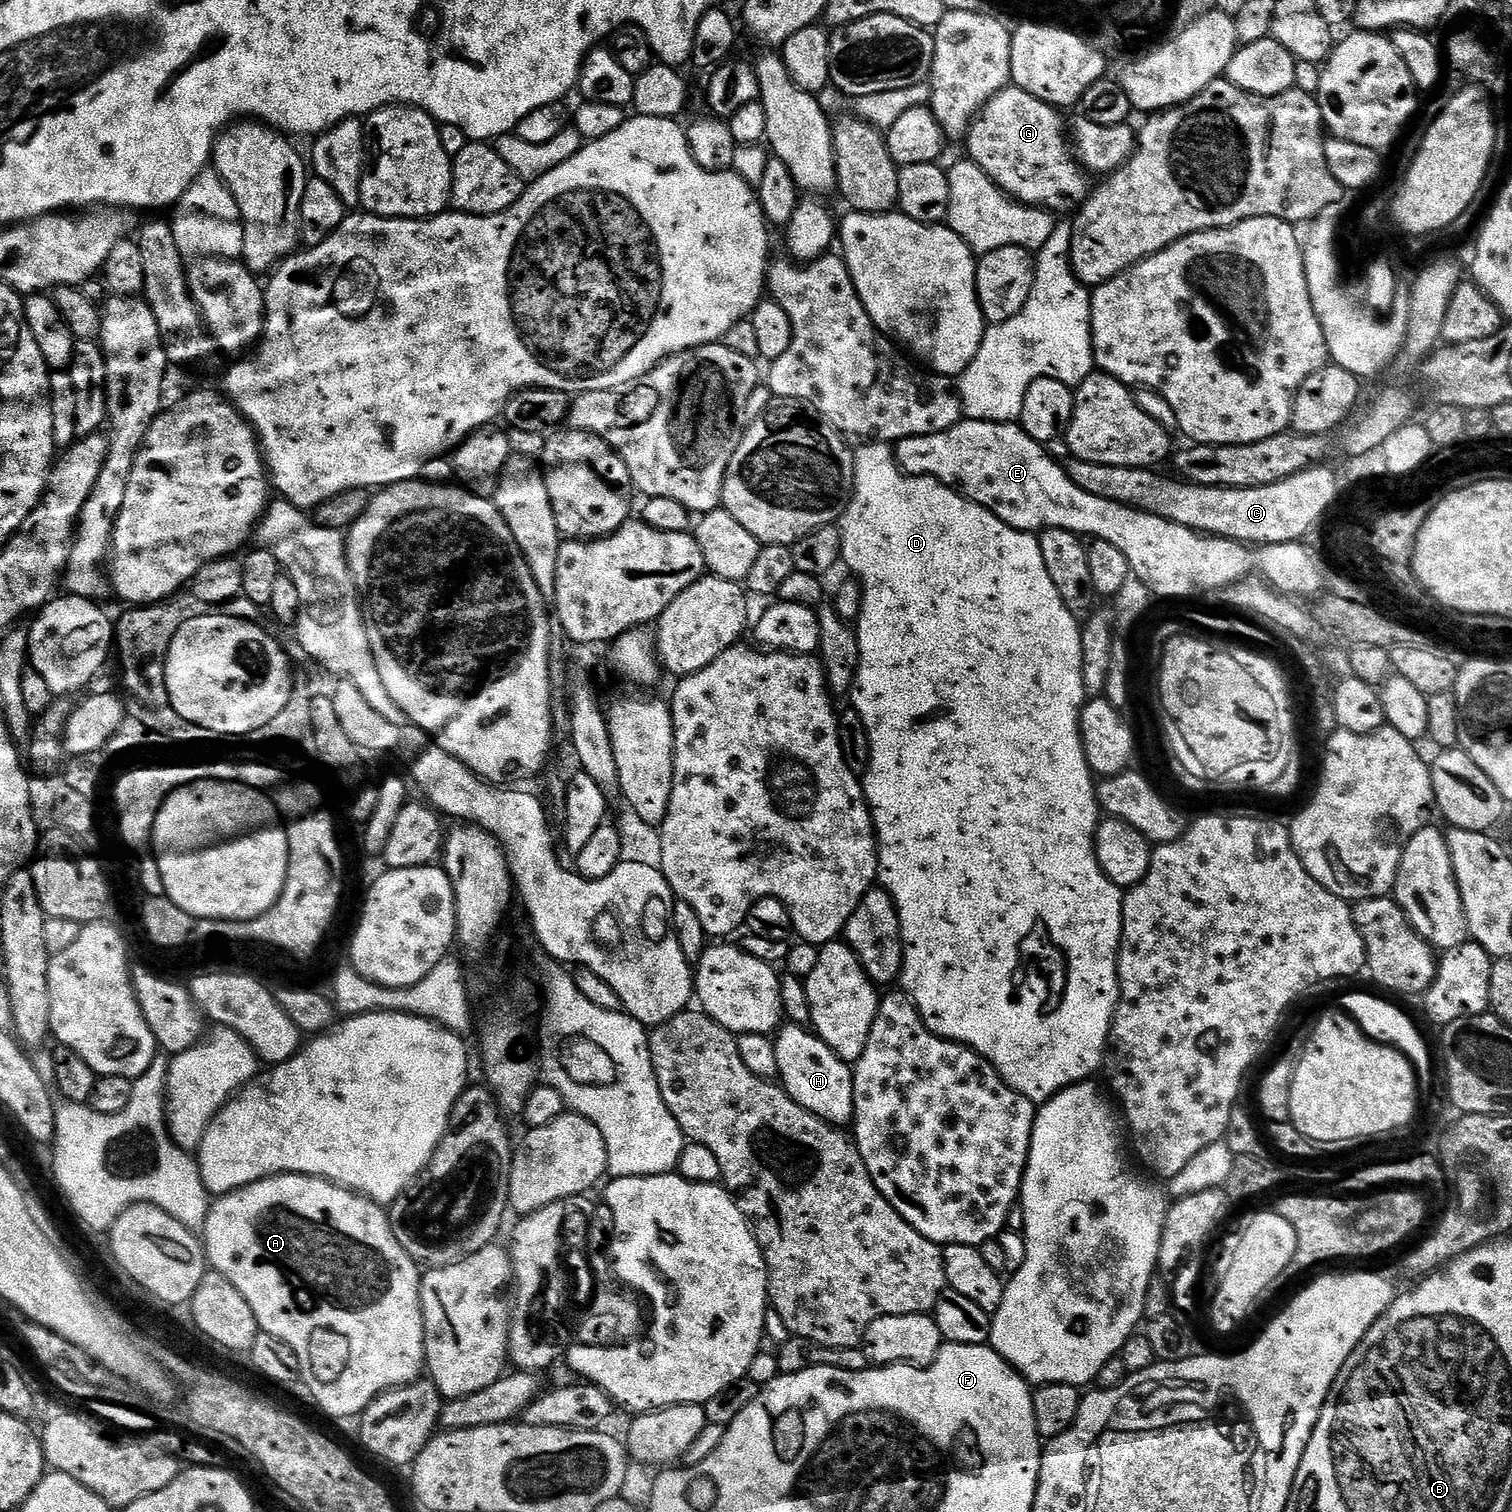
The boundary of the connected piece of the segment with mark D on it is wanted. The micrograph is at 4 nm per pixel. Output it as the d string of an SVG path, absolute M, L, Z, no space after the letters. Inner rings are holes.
M864 442L859 446L861 448L857 450L856 457L852 460L852 501L849 502L848 509L844 512L844 521L838 528L839 555L844 560L845 558L848 559L848 564L854 571L860 572L858 580L863 589L862 609L868 610L872 604L872 624L867 624L864 618L857 619L854 624L856 641L860 651L860 663L856 665L854 687L850 693L850 700L856 703L856 712L860 715L865 730L868 731L868 769L865 770L864 776L862 772L862 787L864 789L864 799L868 801L868 811L872 813L878 861L880 860L880 880L885 884L883 887L886 889L887 895L892 898L896 909L896 917L900 919L898 939L902 945L902 963L898 979L900 979L901 986L905 988L901 989L906 993L908 999L915 1004L917 1012L924 1020L924 1024L934 1035L942 1037L943 1040L952 1040L955 1044L962 1044L965 1048L972 1048L979 1056L986 1057L996 1068L999 1076L1018 1094L1030 1098L1033 1102L1051 1100L1064 1088L1087 1081L1092 1078L1092 1075L1099 1068L1101 1071L1106 1060L1108 1030L1112 1026L1112 1015L1116 1013L1116 1002L1120 998L1120 976L1116 972L1116 958L1120 946L1120 929L1122 927L1122 892L1100 869L1094 851L1094 833L1098 823L1098 815L1096 816L1096 812L1098 813L1098 796L1094 791L1093 773L1089 769L1087 760L1084 759L1084 746L1078 727L1078 709L1086 696L1084 678L1081 669L1077 667L1077 669L1064 668L1061 670L1060 688L1054 681L1044 680L1044 663L1051 656L1057 655L1057 662L1064 664L1067 662L1068 656L1066 653L1060 652L1063 648L1066 648L1064 641L1066 618L1060 613L1060 603L1054 598L1054 592L1056 591L1054 584L1048 584L1051 579L1046 566L1043 565L1042 550L1039 549L1037 537L1033 533L1019 532L1016 528L1012 528L1006 522L999 520L993 512L986 511L982 505L975 504L972 500L961 496L955 488L950 488L947 484L941 484L939 480L933 480L931 476L909 476L896 463L893 449L887 443ZM1044 723L1048 723L1049 730L1056 735L1052 740L1052 745L1048 745L1047 738L1040 733L1040 724Z

